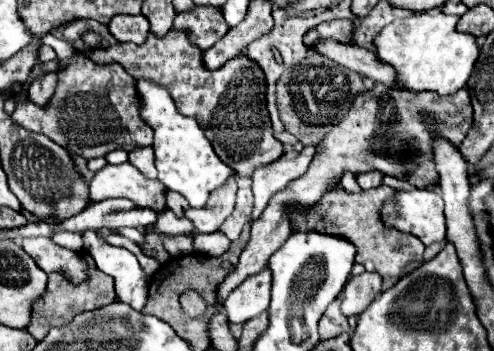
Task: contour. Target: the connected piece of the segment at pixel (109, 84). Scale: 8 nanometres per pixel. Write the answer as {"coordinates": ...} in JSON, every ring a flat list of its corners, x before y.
{"coordinates":[[82,54,60,60,58,88,46,106,20,102,16,108,16,124,40,132,62,148,90,160,106,156,114,148,126,152,152,146,152,128,140,118,138,96,132,76,120,64,94,64]]}

